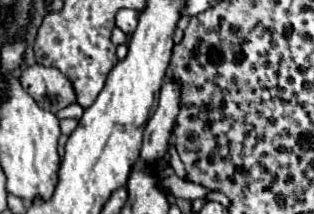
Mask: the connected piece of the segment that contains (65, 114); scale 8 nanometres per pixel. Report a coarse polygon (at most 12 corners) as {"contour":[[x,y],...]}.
{"contour":[[77,103],[56,113],[59,120],[65,118],[80,119],[84,108]]}

